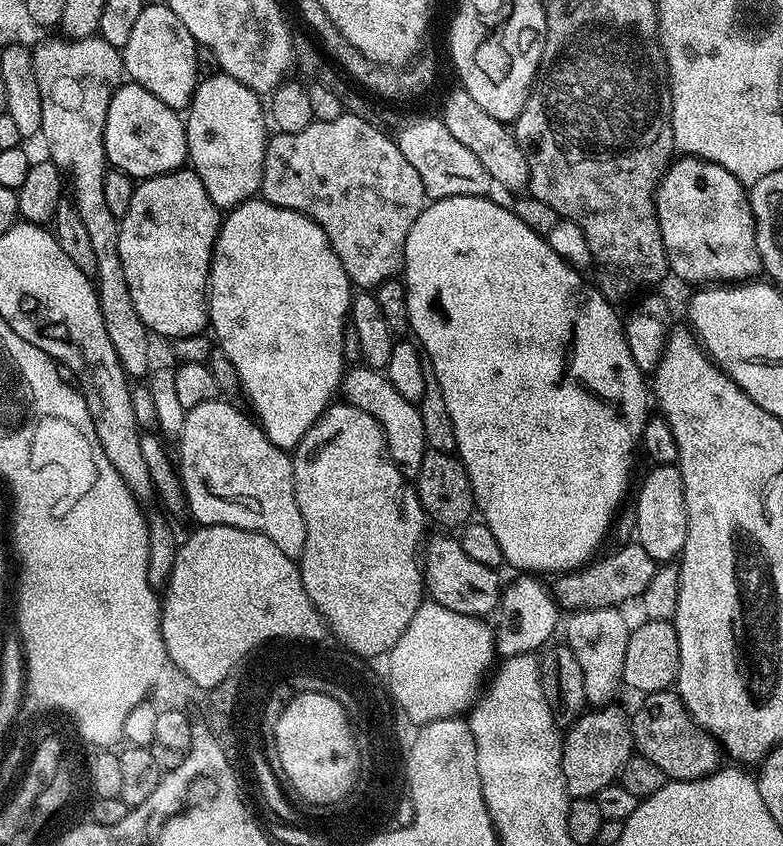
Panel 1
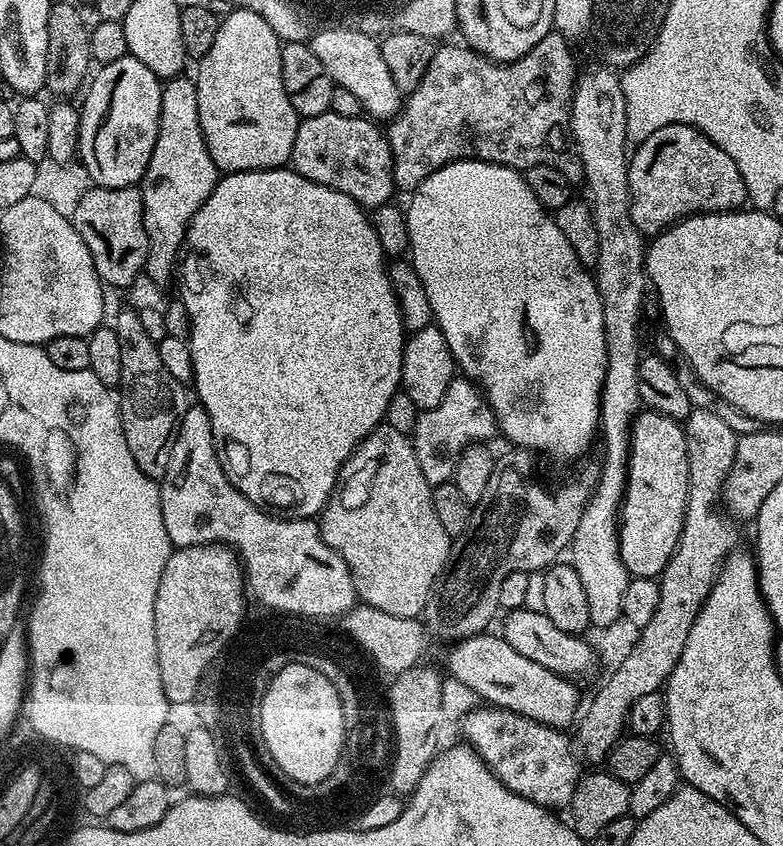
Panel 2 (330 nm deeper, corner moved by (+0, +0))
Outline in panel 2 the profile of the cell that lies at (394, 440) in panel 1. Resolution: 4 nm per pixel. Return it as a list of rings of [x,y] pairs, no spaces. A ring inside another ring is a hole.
[[[467,378],[454,379],[450,382],[446,398],[442,398],[442,402],[438,402],[436,408],[423,409],[410,433],[414,458],[418,458],[418,470],[422,470],[428,484],[435,486],[449,483],[455,477],[456,463],[461,454],[472,444],[491,441],[491,436],[495,437],[497,432],[496,415],[493,414],[492,407],[488,404],[488,399],[484,396],[484,393]]]

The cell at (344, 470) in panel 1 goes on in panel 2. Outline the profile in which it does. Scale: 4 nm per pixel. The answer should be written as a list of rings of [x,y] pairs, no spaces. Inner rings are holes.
[[[382,422],[352,451],[351,458],[340,467],[338,487],[332,493],[332,497],[328,499],[328,505],[322,509],[318,517],[322,538],[326,542],[326,546],[333,548],[346,562],[356,587],[357,597],[372,608],[382,610],[386,614],[394,614],[398,618],[415,620],[423,613],[424,607],[428,605],[428,600],[432,597],[432,589],[435,588],[437,580],[440,579],[440,573],[443,572],[450,554],[453,537],[446,534],[442,522],[438,522],[438,514],[434,514],[432,490],[433,485],[428,484],[422,470],[418,470],[418,458],[414,458],[411,439],[407,435],[399,433],[398,430],[392,429],[387,423]]]

